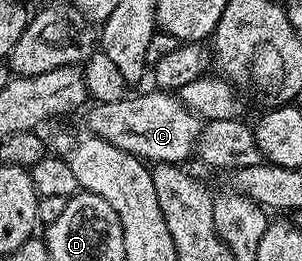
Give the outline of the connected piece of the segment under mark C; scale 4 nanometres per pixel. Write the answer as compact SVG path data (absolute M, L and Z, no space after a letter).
M152 91L126 95L115 103L97 103L89 113L88 132L107 139L111 147L140 157L145 163L175 165L185 163L194 156L197 139L201 135L202 118L196 117L181 101L180 96L169 91Z

